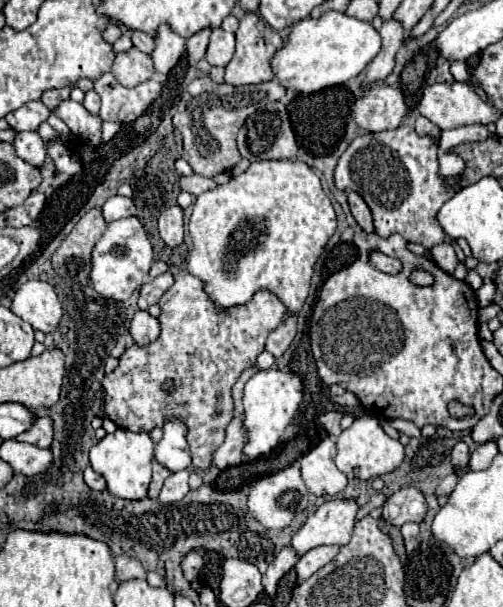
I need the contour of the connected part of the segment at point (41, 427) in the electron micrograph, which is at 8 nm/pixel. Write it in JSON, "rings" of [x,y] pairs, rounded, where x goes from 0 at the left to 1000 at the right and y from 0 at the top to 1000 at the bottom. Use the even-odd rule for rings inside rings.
{"rings":[[[80,680],[72,697],[64,700],[64,710],[36,717],[32,727],[64,730],[64,733],[83,736],[83,740],[99,740],[99,733],[103,733],[103,690],[95,690],[91,680]]]}

